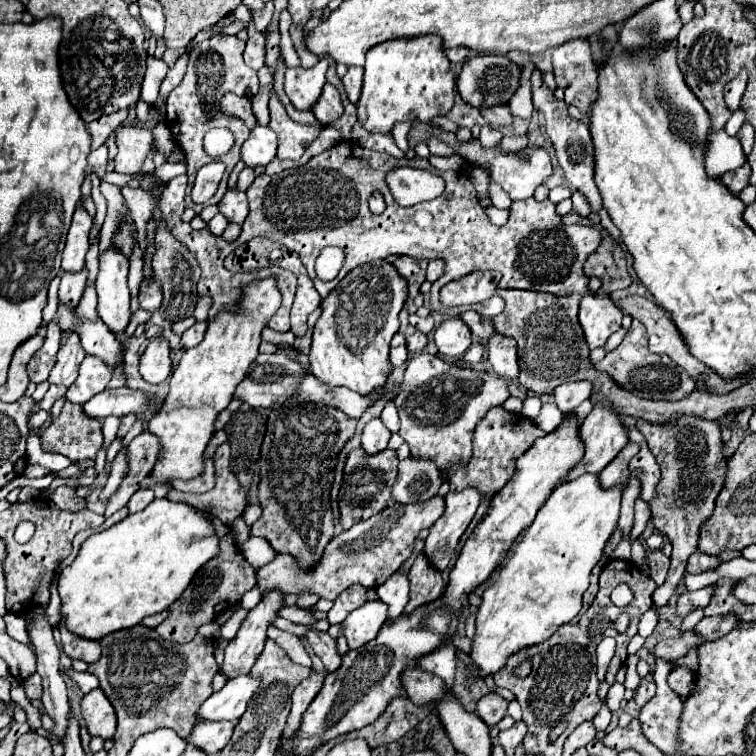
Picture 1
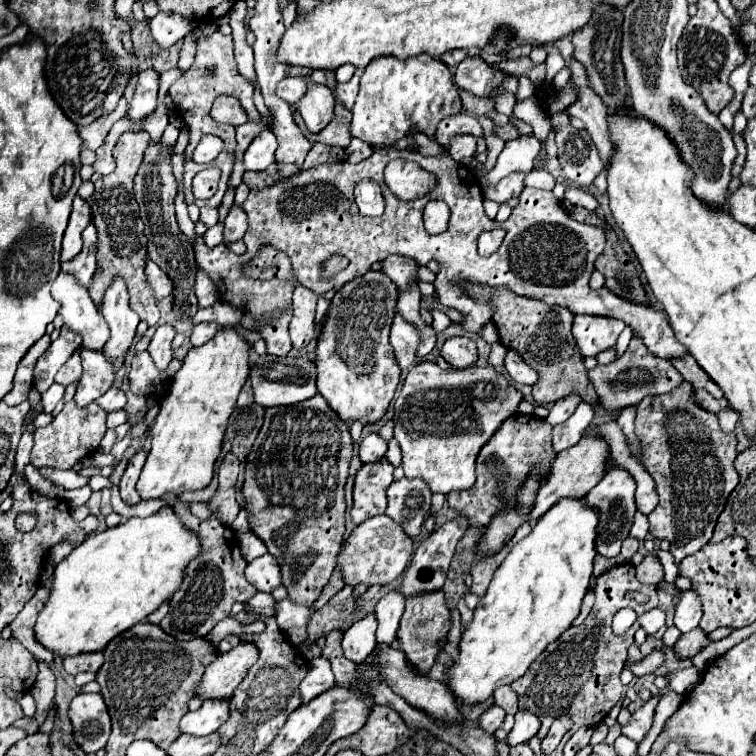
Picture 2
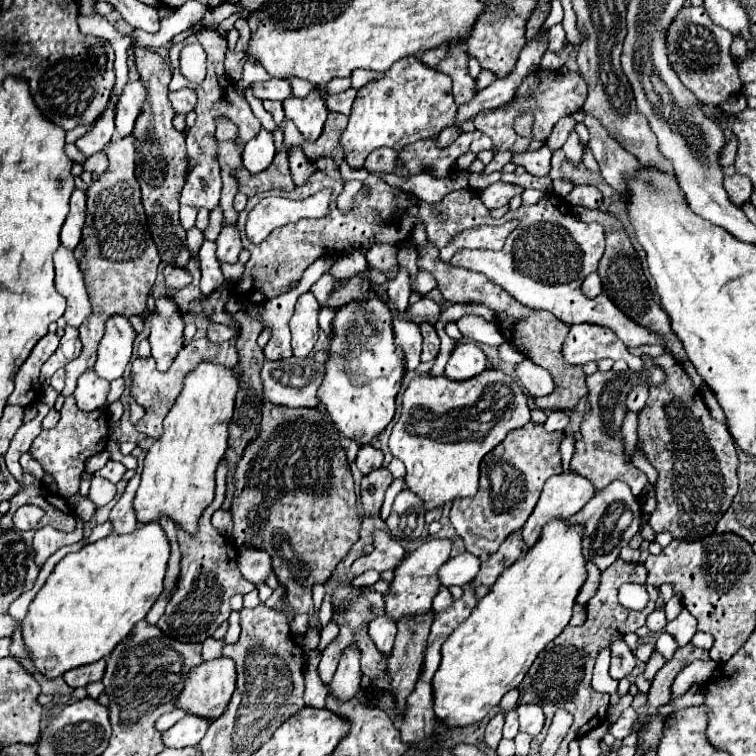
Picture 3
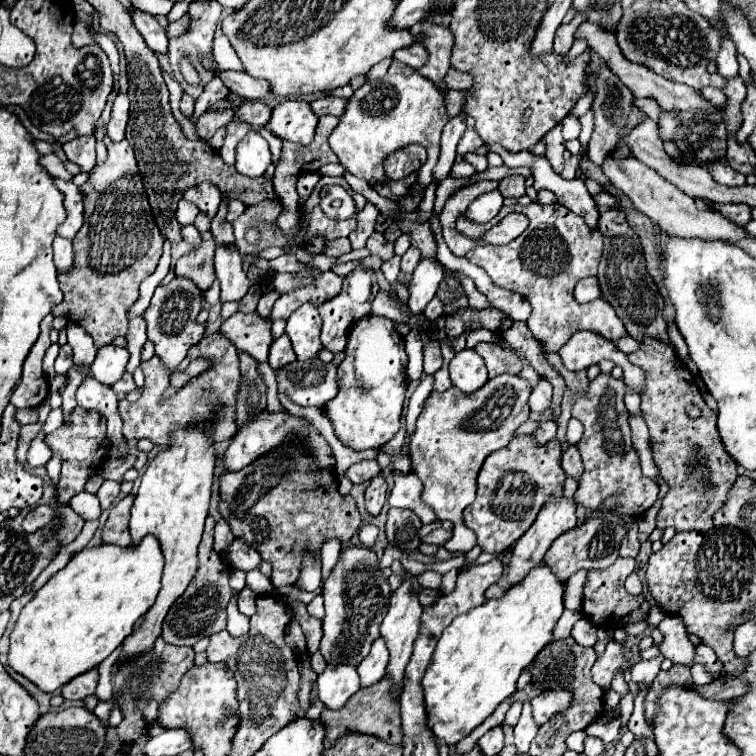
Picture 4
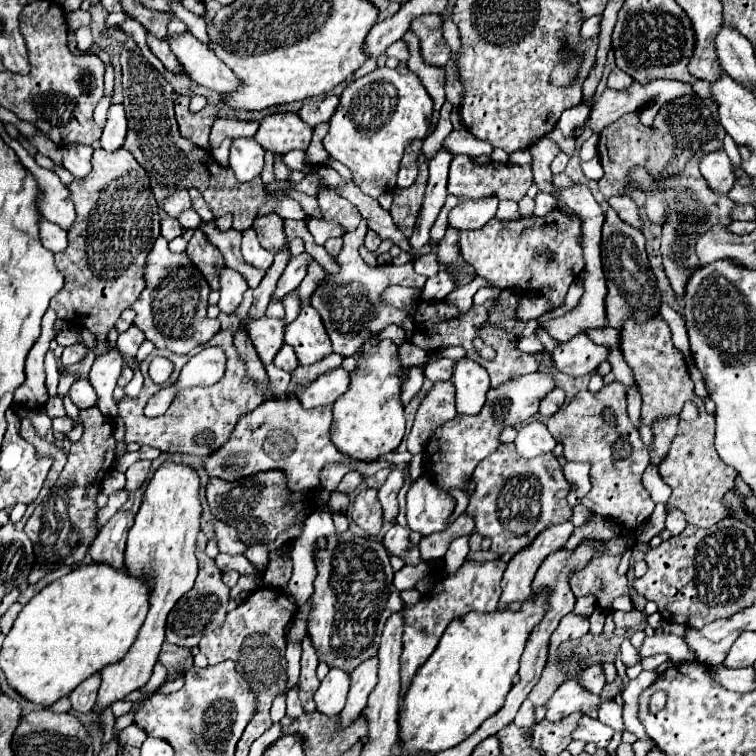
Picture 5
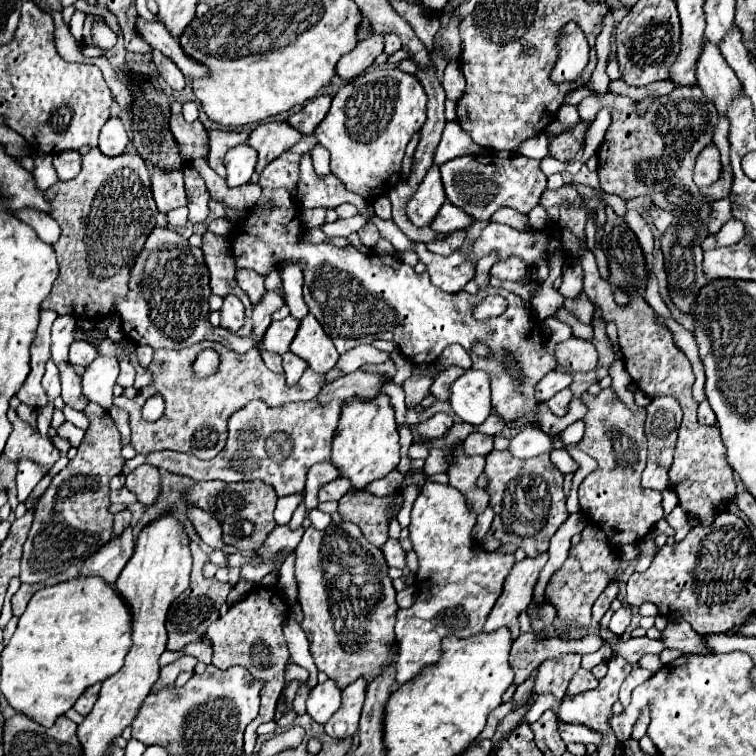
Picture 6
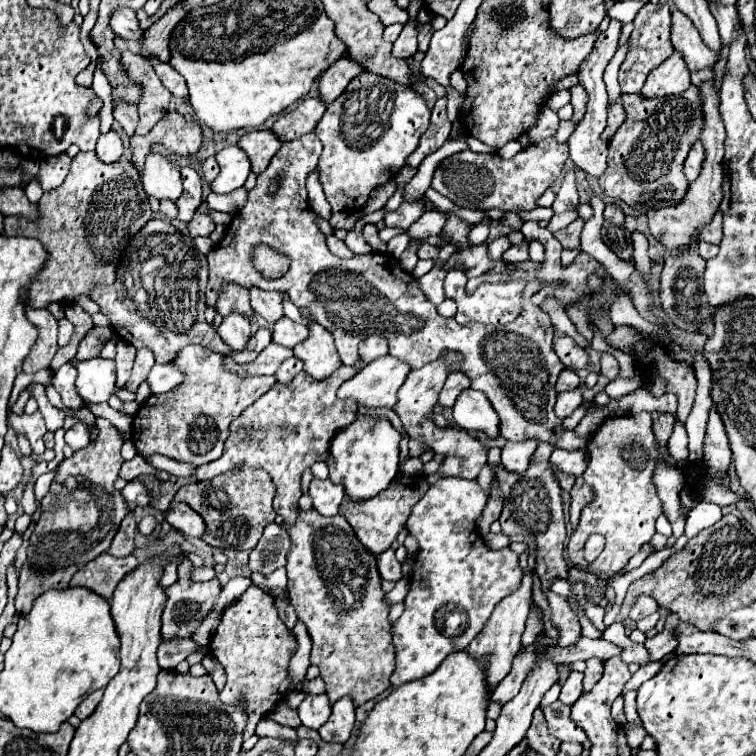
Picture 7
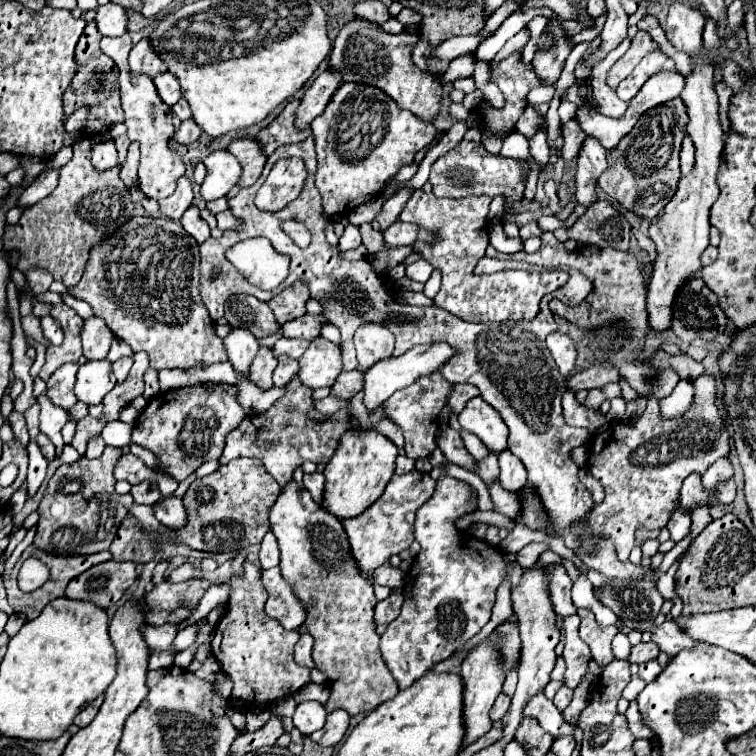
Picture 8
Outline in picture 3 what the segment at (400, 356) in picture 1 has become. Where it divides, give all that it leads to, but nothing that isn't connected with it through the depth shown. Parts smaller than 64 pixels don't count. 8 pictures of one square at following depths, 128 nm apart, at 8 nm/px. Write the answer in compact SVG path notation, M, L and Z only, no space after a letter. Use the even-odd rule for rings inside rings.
M398 268L398 274L394 280L388 282L388 296L394 302L398 312L404 312L408 308L408 298L410 298L410 274L406 268ZM394 318L394 334L396 334L396 344L402 346L404 350L406 370L416 370L420 364L420 350L422 350L420 326L406 322L402 318Z

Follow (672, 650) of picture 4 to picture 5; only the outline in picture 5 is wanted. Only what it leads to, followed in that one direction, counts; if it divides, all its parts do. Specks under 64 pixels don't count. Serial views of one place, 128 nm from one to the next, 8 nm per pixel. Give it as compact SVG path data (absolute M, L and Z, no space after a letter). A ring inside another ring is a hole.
M662 632L662 634L654 634L652 638L646 636L644 642L642 642L642 646L638 648L640 660L646 658L646 656L652 656L652 654L660 654L660 652L670 654L670 658L672 658L674 664L682 664L682 662L692 662L692 660L696 660L696 658L692 656L692 652L688 650L684 638L674 636L674 634L664 634L664 632Z

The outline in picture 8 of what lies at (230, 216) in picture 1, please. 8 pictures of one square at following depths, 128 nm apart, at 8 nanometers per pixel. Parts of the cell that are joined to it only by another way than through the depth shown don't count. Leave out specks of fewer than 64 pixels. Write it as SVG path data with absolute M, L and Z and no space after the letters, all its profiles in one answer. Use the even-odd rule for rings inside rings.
M234 328L226 338L224 338L224 346L228 352L228 358L234 366L234 370L242 376L250 374L250 366L252 360L260 348L258 340L244 328Z

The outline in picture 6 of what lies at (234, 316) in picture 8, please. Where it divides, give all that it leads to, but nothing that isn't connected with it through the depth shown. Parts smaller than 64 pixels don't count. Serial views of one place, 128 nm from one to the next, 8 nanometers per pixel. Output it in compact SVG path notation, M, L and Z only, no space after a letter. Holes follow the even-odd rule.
M206 232L202 252L204 252L206 264L210 270L212 294L218 294L222 298L234 294L242 300L246 309L251 307L250 299L236 284L236 278L234 278L236 266L232 266L232 252L228 250L228 240L224 236L216 236L212 232Z

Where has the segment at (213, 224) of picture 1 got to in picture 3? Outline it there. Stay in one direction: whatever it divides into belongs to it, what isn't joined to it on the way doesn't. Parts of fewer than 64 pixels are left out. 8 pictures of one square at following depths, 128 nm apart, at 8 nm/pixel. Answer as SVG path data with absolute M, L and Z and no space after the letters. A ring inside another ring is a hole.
M204 240L202 248L198 252L198 258L200 258L200 270L202 270L200 290L204 296L210 296L224 282L224 276L220 272L220 262L216 262L216 244Z

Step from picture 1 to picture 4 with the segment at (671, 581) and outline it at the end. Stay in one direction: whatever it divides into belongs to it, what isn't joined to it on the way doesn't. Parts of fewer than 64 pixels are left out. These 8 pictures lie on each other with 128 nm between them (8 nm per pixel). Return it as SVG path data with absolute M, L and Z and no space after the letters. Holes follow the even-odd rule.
M642 338L640 340L640 348L632 354L628 354L628 360L634 366L640 366L644 370L646 376L646 384L642 388L642 416L648 424L650 430L650 438L652 438L652 452L654 452L654 464L658 466L660 474L664 476L664 480L670 484L670 492L664 496L662 500L662 508L658 512L658 520L656 526L658 528L668 528L674 526L676 530L710 530L712 524L712 516L714 512L722 506L724 498L728 496L728 490L732 488L734 480L736 480L736 462L732 462L732 458L728 454L724 454L722 442L718 438L718 430L716 430L716 412L710 410L698 390L698 386L694 384L694 378L690 374L690 370L686 368L686 364L676 356L674 348L666 342L660 342L656 338ZM686 404L696 404L702 410L702 416L696 420L690 420L684 412Z

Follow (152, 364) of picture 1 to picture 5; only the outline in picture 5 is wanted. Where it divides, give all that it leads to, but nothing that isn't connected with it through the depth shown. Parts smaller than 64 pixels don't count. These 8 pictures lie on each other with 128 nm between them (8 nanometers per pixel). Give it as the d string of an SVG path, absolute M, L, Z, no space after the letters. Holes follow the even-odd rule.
M158 236L158 240L152 246L152 252L148 254L146 266L144 266L144 280L146 288L142 290L140 298L132 304L132 310L136 312L134 326L138 326L146 340L150 340L156 348L166 348L176 354L188 354L192 348L206 344L218 330L220 322L210 320L206 316L208 308L208 294L210 286L204 280L204 276L196 270L194 262L188 258L188 254L172 254L168 250L166 238ZM160 282L164 282L164 290L160 290ZM158 304L158 306L156 306ZM154 308L158 308L158 324L154 322Z

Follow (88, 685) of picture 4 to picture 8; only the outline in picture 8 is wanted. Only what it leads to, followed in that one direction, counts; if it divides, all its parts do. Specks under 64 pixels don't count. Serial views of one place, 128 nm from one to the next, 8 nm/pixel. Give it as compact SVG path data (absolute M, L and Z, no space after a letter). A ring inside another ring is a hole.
M98 696L92 704L88 704L76 718L74 718L74 724L78 726L78 728L84 728L84 726L88 726L92 720L94 720L94 716L98 714L98 708L100 708L100 704L102 704L102 696Z

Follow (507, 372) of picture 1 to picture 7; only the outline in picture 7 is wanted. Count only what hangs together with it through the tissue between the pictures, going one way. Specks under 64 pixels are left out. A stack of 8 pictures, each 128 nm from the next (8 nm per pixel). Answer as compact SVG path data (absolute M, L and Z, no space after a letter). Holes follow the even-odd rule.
M578 388L572 390L572 392L560 392L558 400L556 400L556 406L554 406L556 416L560 416L560 418L570 416L582 404L582 400L584 398L582 398L582 392Z

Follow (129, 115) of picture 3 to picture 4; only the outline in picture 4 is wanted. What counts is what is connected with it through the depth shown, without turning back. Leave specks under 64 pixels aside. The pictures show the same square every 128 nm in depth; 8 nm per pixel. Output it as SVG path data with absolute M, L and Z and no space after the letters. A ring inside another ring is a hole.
M118 94L112 106L112 114L110 114L110 122L108 122L108 136L112 142L120 142L124 140L124 130L126 130L126 122L128 122L128 94Z

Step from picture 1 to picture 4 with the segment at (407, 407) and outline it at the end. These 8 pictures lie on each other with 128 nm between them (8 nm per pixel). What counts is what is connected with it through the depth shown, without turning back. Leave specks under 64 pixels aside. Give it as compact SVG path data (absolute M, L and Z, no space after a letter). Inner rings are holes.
M500 374L488 380L472 398L464 398L454 386L444 394L430 394L416 422L416 432L410 440L412 472L424 482L422 498L428 502L440 520L452 520L454 532L446 542L450 552L470 552L476 546L476 534L464 526L464 508L476 498L476 476L482 462L494 450L504 448L514 430L528 420L532 386L520 376Z

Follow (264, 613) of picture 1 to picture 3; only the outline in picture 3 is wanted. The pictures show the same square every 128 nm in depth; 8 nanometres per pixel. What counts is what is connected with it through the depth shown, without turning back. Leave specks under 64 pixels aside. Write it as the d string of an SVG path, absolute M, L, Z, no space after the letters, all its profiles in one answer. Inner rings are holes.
M216 658L216 660L208 660L198 664L196 668L192 668L184 680L184 690L180 692L180 696L176 698L176 708L184 710L186 714L194 714L206 720L216 720L220 718L226 708L228 702L232 698L234 686L236 686L236 672L234 672L234 662L226 660L226 658Z

